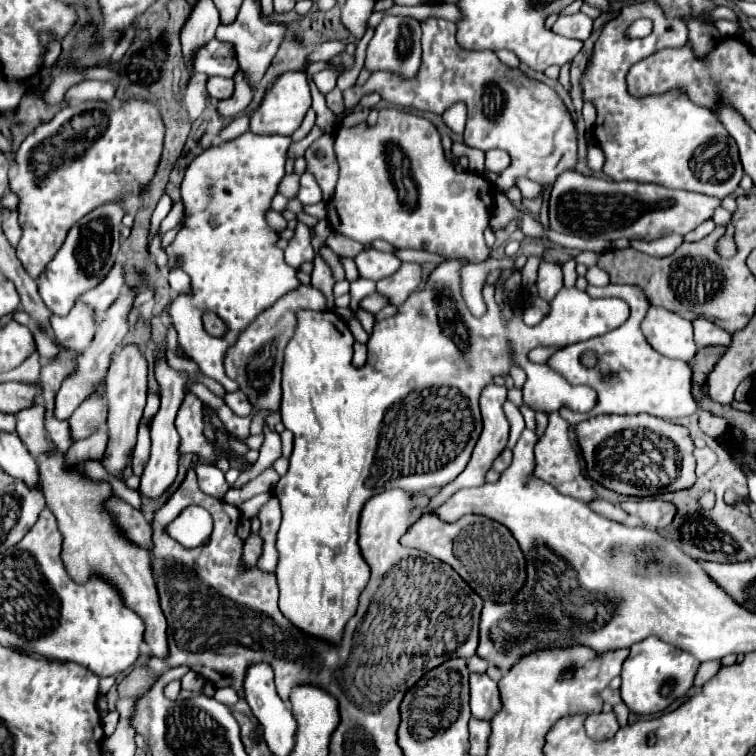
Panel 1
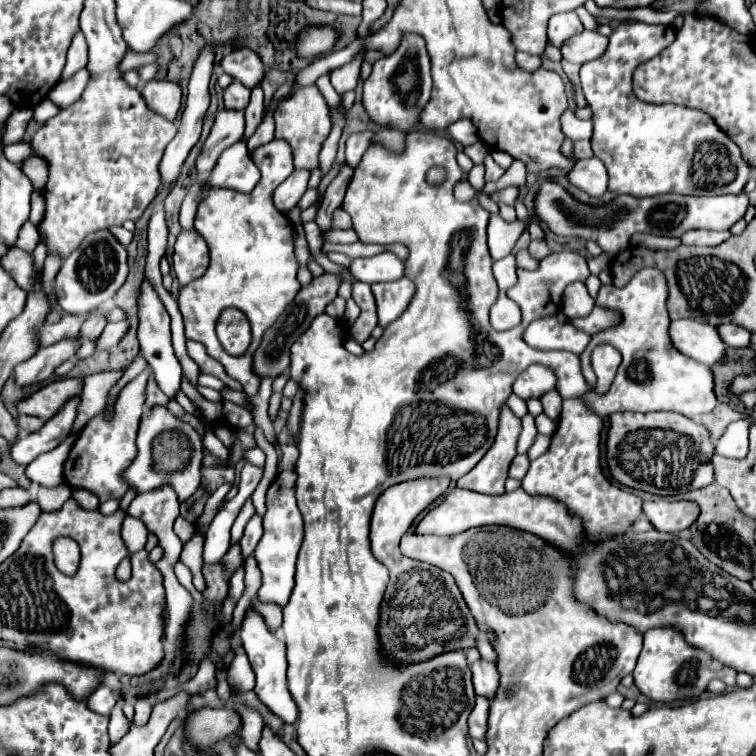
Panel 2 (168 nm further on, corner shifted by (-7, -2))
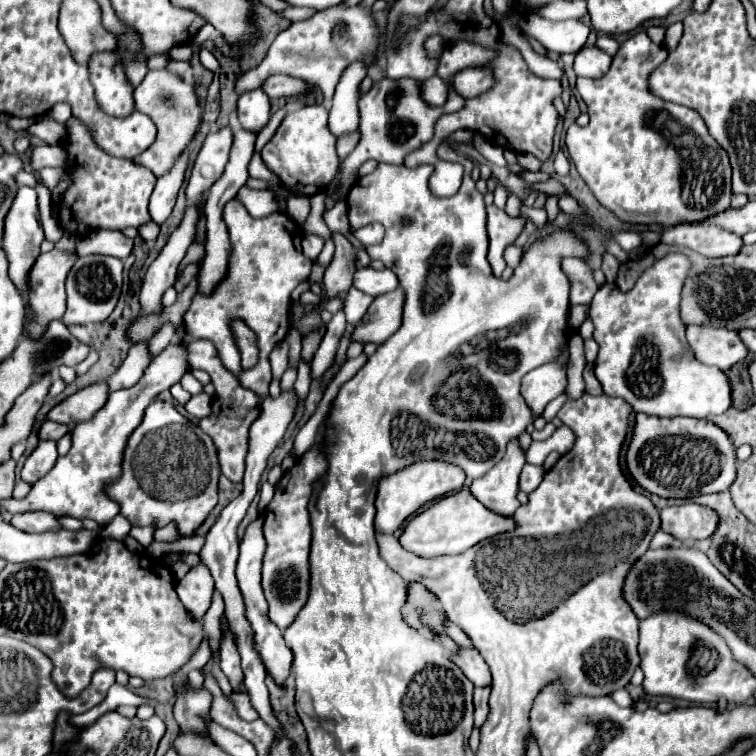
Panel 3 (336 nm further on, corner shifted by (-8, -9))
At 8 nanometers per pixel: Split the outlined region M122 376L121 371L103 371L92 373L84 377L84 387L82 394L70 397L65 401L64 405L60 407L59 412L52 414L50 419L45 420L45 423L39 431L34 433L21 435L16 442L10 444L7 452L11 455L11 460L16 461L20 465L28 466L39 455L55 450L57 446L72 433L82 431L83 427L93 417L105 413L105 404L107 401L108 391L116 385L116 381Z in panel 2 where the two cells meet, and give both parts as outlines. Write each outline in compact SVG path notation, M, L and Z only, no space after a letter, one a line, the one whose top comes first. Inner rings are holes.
M103 371L84 377L81 404L78 407L75 422L73 422L72 433L79 434L90 419L105 413L108 391L116 385L116 381L121 376L121 371Z
M82 394L70 397L60 407L59 412L45 420L39 431L21 435L16 442L11 443L7 449L11 460L28 466L39 455L55 450L68 435L72 434L73 422L77 417L81 397Z

